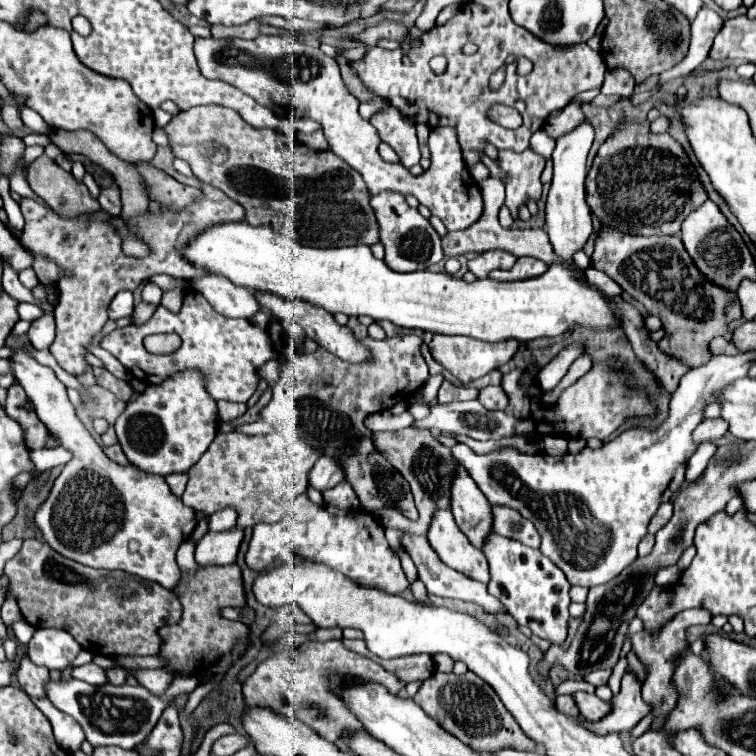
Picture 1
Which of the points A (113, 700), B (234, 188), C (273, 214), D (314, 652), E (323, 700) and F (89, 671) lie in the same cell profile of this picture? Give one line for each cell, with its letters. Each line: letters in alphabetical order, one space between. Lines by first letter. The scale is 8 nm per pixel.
A
B C
D E
F

